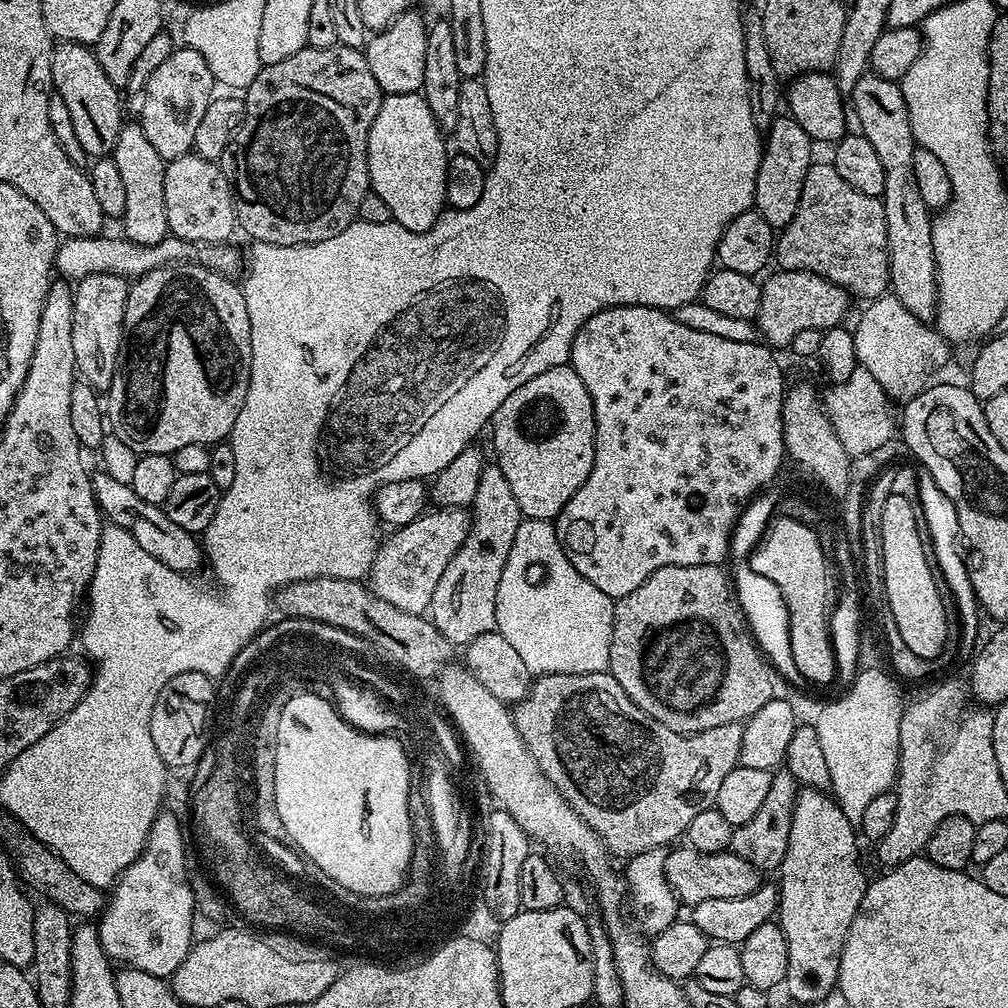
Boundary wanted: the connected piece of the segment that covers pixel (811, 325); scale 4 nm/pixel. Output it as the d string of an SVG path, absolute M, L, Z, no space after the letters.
M776 270L768 281L760 284L760 301L754 323L759 335L765 336L763 339L773 349L787 349L792 343L794 334L798 334L801 330L824 332L835 324L842 323L844 315L848 312L848 303L850 297L846 289L824 280L818 274Z

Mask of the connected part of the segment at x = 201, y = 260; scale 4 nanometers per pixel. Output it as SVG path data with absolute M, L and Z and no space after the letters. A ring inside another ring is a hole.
M169 234L165 240L154 246L142 246L127 238L115 240L114 237L108 235L73 236L65 239L56 249L55 271L70 282L79 282L90 274L106 274L107 272L125 278L145 276L150 270L158 270L173 262L204 264L207 268L213 268L216 272L229 278L235 277L237 275L235 272L239 268L241 271L242 268L242 252L240 256L239 250L231 248L233 245L228 242L201 246Z

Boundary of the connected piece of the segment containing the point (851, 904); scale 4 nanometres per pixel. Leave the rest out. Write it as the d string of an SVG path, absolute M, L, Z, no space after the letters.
M801 787L796 793L796 801L794 802L794 814L790 822L790 842L786 846L786 858L782 858L778 869L778 891L780 893L780 907L778 909L778 923L782 934L786 934L786 950L788 951L788 965L786 966L786 978L783 987L788 988L788 992L800 1004L816 1004L819 1000L824 1000L828 995L833 995L834 989L837 987L836 979L838 978L838 970L840 969L840 955L842 954L842 946L846 942L846 934L850 930L850 922L854 922L854 914L858 914L858 906L862 902L862 898L866 894L870 883L869 877L864 877L864 868L860 865L860 852L856 849L856 840L858 841L858 832L847 820L839 808L836 800L833 799L827 791L818 788Z

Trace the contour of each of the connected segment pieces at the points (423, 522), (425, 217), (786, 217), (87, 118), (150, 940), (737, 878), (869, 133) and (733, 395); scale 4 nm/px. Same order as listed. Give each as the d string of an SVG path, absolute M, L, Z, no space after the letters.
M439 508L425 511L414 522L389 531L376 549L370 573L370 590L382 598L382 602L390 602L390 606L406 614L418 616L427 613L438 578L442 578L442 570L450 566L450 558L454 558L462 542L466 542L471 525L468 508Z
M420 92L410 94L388 94L381 99L378 118L370 126L368 139L368 182L371 191L378 194L388 206L395 223L406 226L411 232L425 232L446 208L446 178L450 148L444 145L445 133L438 126L430 106Z
M787 114L777 115L770 130L763 137L758 178L754 186L754 208L770 222L774 230L783 230L794 218L798 210L798 198L802 198L802 182L806 182L808 168L814 162L812 156L814 141L808 137L806 130L798 126Z
M57 43L52 50L52 87L66 102L75 137L86 156L111 157L120 143L120 129L125 119L120 109L122 92L110 82L110 78L106 78L106 70L102 70L95 51L86 44Z
M164 810L152 823L140 857L120 874L110 889L106 907L98 920L100 945L102 950L106 950L109 960L117 965L171 978L178 966L182 966L192 948L192 923L195 920L198 920L198 909L190 879L190 867L188 868L188 852L184 849L184 832L180 829L179 818L174 813Z
M687 846L673 847L664 857L664 873L677 901L685 906L707 902L710 898L746 898L754 894L754 890L758 890L762 883L761 872L730 850L702 854Z
M865 74L854 86L850 94L850 112L857 124L859 135L874 146L878 159L882 162L882 171L886 174L884 187L884 209L886 210L886 238L890 250L890 285L891 295L897 296L920 320L928 322L936 315L936 263L934 262L934 244L932 242L933 213L922 202L922 193L918 191L918 182L914 178L914 150L918 147L912 127L910 126L910 110L906 110L906 98L902 94L899 83L894 80L883 80L875 74Z
M618 306L607 308L594 318L590 318L578 330L572 343L570 366L582 378L586 390L594 406L594 422L596 423L596 449L594 450L594 466L582 482L582 486L566 502L566 506L556 517L556 533L558 542L570 558L574 570L582 574L602 594L619 598L630 594L630 590L638 590L654 570L662 570L662 566L677 564L678 566L698 566L699 564L723 565L724 559L730 556L729 544L736 520L753 497L762 493L771 485L772 479L780 472L786 461L784 451L784 427L782 426L782 406L784 405L784 372L776 361L777 353L771 347L760 342L726 342L726 338L717 338L714 334L702 334L702 330L690 330L690 326L682 326L663 308L647 308L646 306Z

